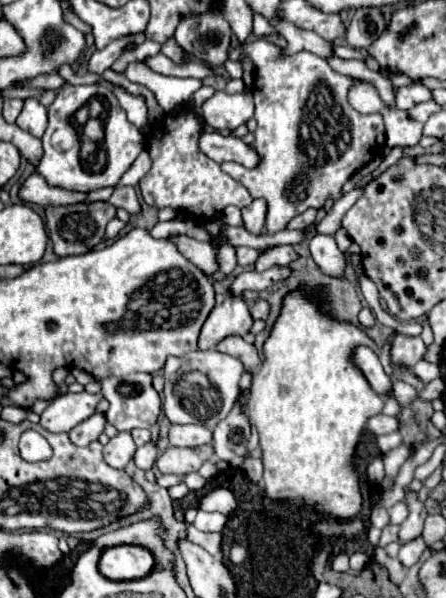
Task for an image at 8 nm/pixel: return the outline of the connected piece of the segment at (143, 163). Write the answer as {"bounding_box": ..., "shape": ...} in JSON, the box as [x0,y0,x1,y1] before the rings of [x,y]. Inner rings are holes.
{"bounding_box":[119,150,151,186],"shape":[[[143,150],[143,152],[139,154],[139,158],[135,160],[133,168],[121,178],[119,186],[137,186],[137,182],[149,172],[149,168],[151,168],[151,158],[149,158],[149,152]]]}

